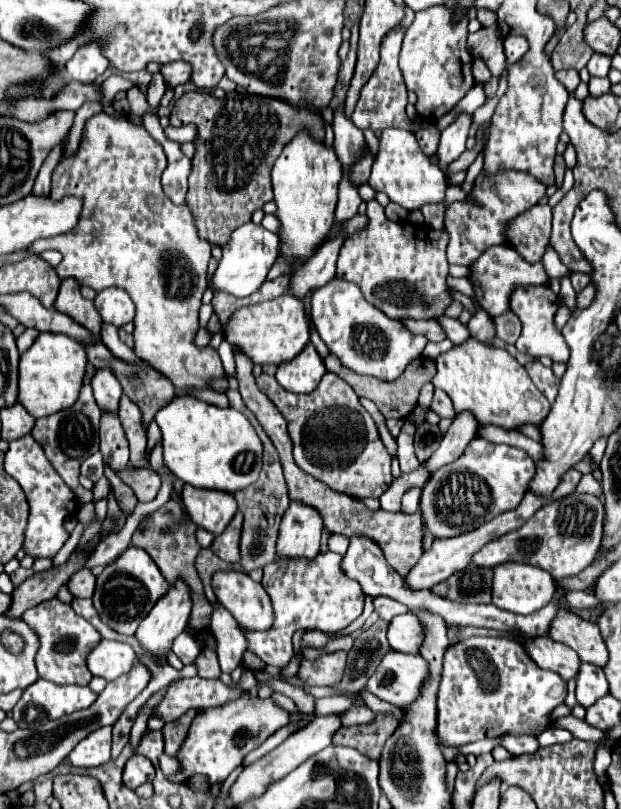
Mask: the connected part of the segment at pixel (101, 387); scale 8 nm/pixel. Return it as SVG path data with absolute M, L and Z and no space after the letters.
M97 370L97 374L91 380L95 400L103 412L119 412L119 400L121 400L121 384L109 370Z

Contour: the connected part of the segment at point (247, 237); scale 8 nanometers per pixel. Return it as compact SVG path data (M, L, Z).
M249 222L241 228L237 228L231 234L231 240L223 246L223 258L219 260L219 266L217 266L217 270L215 270L215 274L211 276L211 282L209 282L211 290L227 292L227 294L233 294L237 298L251 296L265 282L269 268L273 266L273 262L279 256L279 248L281 248L279 238L259 224Z

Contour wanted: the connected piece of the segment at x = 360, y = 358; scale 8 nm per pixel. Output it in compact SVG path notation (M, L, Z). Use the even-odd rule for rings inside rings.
M333 276L329 284L317 288L311 296L311 320L327 344L331 354L335 354L347 368L369 374L381 380L395 380L407 368L411 360L421 356L427 340L425 336L411 334L399 320L387 318L381 310L373 308L353 282Z

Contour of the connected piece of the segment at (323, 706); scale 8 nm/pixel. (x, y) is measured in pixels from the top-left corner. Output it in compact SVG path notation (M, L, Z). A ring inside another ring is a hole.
M329 696L329 698L319 698L315 702L315 714L323 716L323 714L335 714L335 712L343 712L347 708L351 708L351 700L345 696Z

